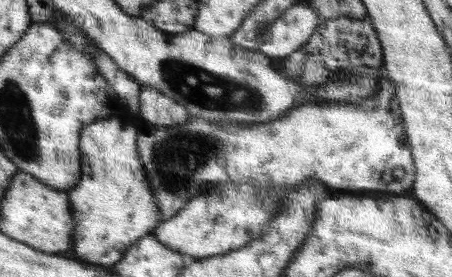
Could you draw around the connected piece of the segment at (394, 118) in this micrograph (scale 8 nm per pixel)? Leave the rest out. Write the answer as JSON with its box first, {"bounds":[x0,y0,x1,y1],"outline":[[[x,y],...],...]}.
{"bounds":[137,76,416,221],"outline":[[[384,76],[380,79],[378,90],[375,90],[367,99],[358,101],[357,103],[330,103],[324,105],[302,105],[295,109],[290,109],[288,113],[283,114],[277,119],[263,123],[239,123],[230,121],[208,122],[201,118],[190,117],[184,124],[157,127],[148,121],[145,121],[142,128],[137,129],[137,149],[147,180],[152,184],[154,190],[152,194],[155,203],[160,209],[162,221],[166,221],[180,212],[184,205],[195,196],[206,193],[208,189],[218,185],[219,182],[236,182],[237,184],[254,185],[260,189],[286,189],[298,186],[304,179],[318,179],[322,184],[326,185],[328,190],[333,193],[346,193],[344,190],[356,190],[355,193],[363,191],[385,191],[391,193],[401,193],[413,186],[416,169],[413,163],[413,156],[407,136],[405,133],[405,125],[401,120],[399,104],[395,95],[394,83]]]}

